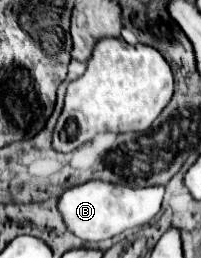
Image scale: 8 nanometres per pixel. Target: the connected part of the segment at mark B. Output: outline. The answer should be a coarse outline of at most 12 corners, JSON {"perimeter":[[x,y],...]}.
{"perimeter":[[86,181],[62,193],[70,233],[104,241],[146,225],[164,187]]}

